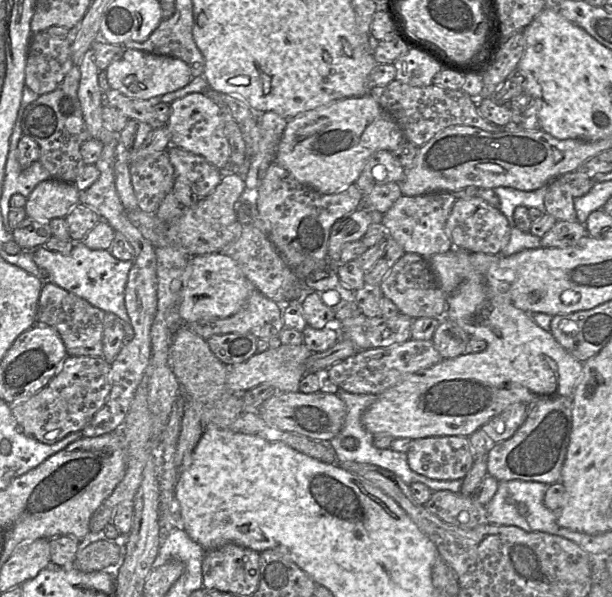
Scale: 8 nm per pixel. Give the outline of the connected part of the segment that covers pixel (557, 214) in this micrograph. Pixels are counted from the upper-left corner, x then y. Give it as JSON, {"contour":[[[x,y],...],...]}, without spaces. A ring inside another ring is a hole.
{"contour":[[[573,171],[551,180],[546,186],[544,198],[546,212],[558,221],[578,221],[574,200],[587,194],[594,183],[594,179],[579,171]]]}

